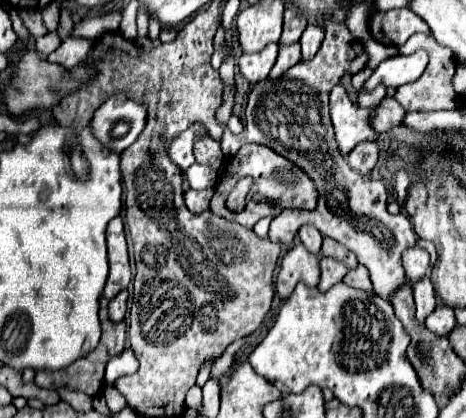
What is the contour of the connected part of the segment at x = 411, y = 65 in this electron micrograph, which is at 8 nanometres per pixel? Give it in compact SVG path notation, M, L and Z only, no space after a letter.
M417 51L413 55L395 55L383 59L373 75L363 83L363 91L373 91L377 85L385 87L401 87L409 81L415 81L421 77L421 73L427 67L427 53Z

